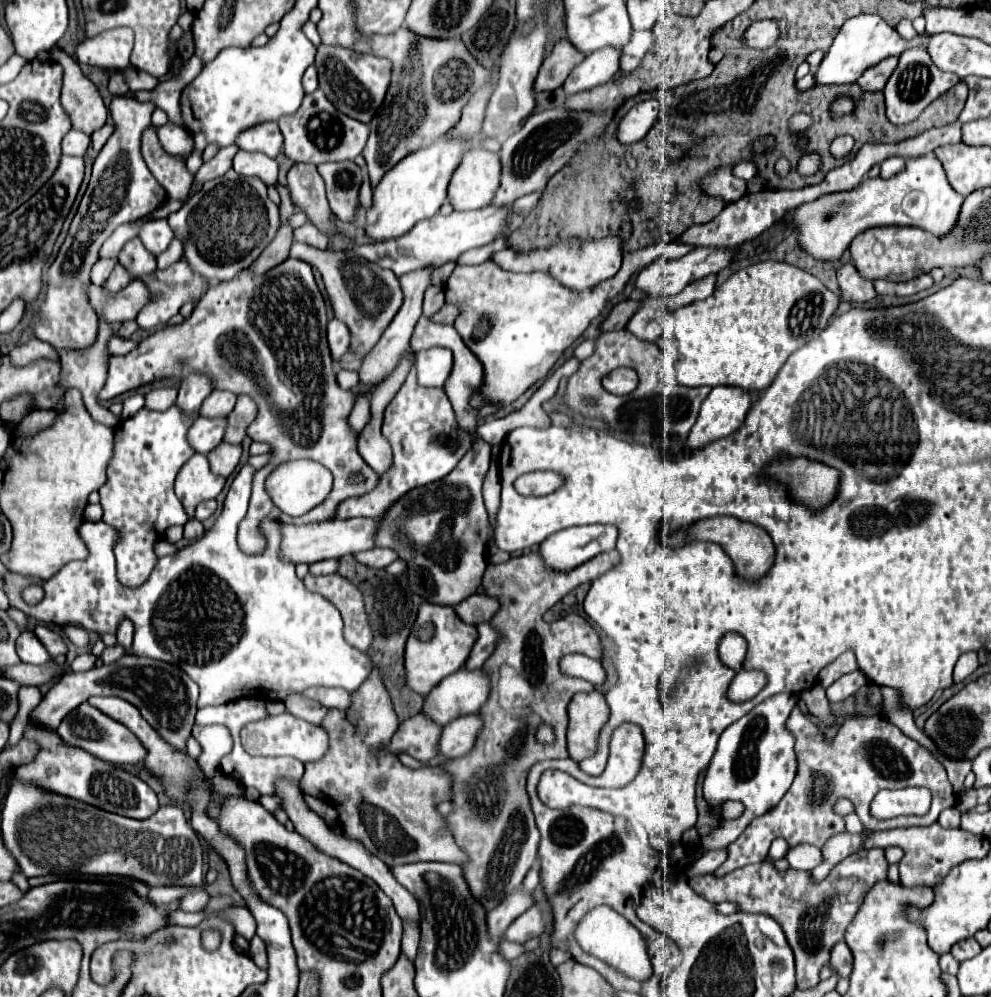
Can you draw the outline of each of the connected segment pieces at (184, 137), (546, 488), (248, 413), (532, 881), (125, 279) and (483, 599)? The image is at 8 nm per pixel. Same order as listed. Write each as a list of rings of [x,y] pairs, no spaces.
[[[164,124],[164,126],[158,126],[156,128],[156,134],[158,134],[158,140],[162,144],[162,148],[172,154],[172,156],[178,156],[182,160],[186,160],[192,152],[192,146],[194,146],[194,140],[192,136],[178,124]]]
[[[544,470],[544,472],[530,472],[520,476],[518,482],[518,492],[520,494],[532,494],[532,496],[542,496],[542,494],[550,494],[554,490],[558,490],[566,480],[562,480],[562,476],[558,472],[552,470]]]
[[[238,396],[236,408],[228,414],[228,428],[226,428],[226,440],[230,444],[242,444],[248,426],[258,416],[256,402],[250,396]]]
[[[536,858],[536,862],[532,864],[530,872],[526,874],[524,888],[528,888],[528,890],[534,890],[534,888],[538,886],[538,882],[540,882],[540,858]]]
[[[118,264],[118,268],[114,268],[114,272],[110,274],[110,278],[102,284],[102,288],[110,294],[116,294],[120,292],[122,288],[126,288],[126,284],[130,282],[130,276],[126,276],[126,270]]]
[[[472,594],[470,598],[462,600],[456,606],[458,616],[466,624],[480,624],[480,622],[490,622],[494,614],[500,610],[500,602],[488,594]]]

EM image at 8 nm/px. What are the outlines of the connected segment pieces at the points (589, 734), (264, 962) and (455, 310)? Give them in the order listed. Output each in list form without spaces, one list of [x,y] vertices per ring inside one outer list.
[[[598,690],[578,692],[568,704],[568,754],[572,760],[580,762],[594,754],[594,744],[602,724],[606,724],[606,700]]]
[[[254,936],[252,940],[250,940],[250,958],[254,960],[254,964],[258,966],[258,968],[262,968],[262,970],[268,970],[268,956],[266,956],[266,944],[258,938],[258,936]]]
[[[444,302],[444,306],[442,306],[440,312],[438,312],[438,322],[442,322],[442,324],[454,324],[454,320],[456,320],[456,316],[458,316],[460,312],[462,312],[462,310],[460,310],[458,304]]]

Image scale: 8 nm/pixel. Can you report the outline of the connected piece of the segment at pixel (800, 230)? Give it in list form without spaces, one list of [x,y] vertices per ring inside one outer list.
[[[934,154],[906,160],[904,170],[892,178],[866,178],[858,188],[834,192],[804,202],[790,210],[778,224],[796,230],[796,244],[802,252],[822,262],[838,262],[850,242],[864,230],[882,226],[918,226],[932,234],[948,234],[958,218],[964,196],[952,190],[944,168]]]

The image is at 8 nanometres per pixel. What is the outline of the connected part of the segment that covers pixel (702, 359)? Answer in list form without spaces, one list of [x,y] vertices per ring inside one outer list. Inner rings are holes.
[[[766,260],[754,266],[742,268],[720,284],[712,296],[702,302],[688,304],[674,312],[676,316],[676,342],[678,364],[676,378],[684,386],[742,386],[746,390],[768,388],[788,356],[802,348],[808,340],[814,340],[830,322],[840,300],[830,292],[816,276],[786,262]]]

